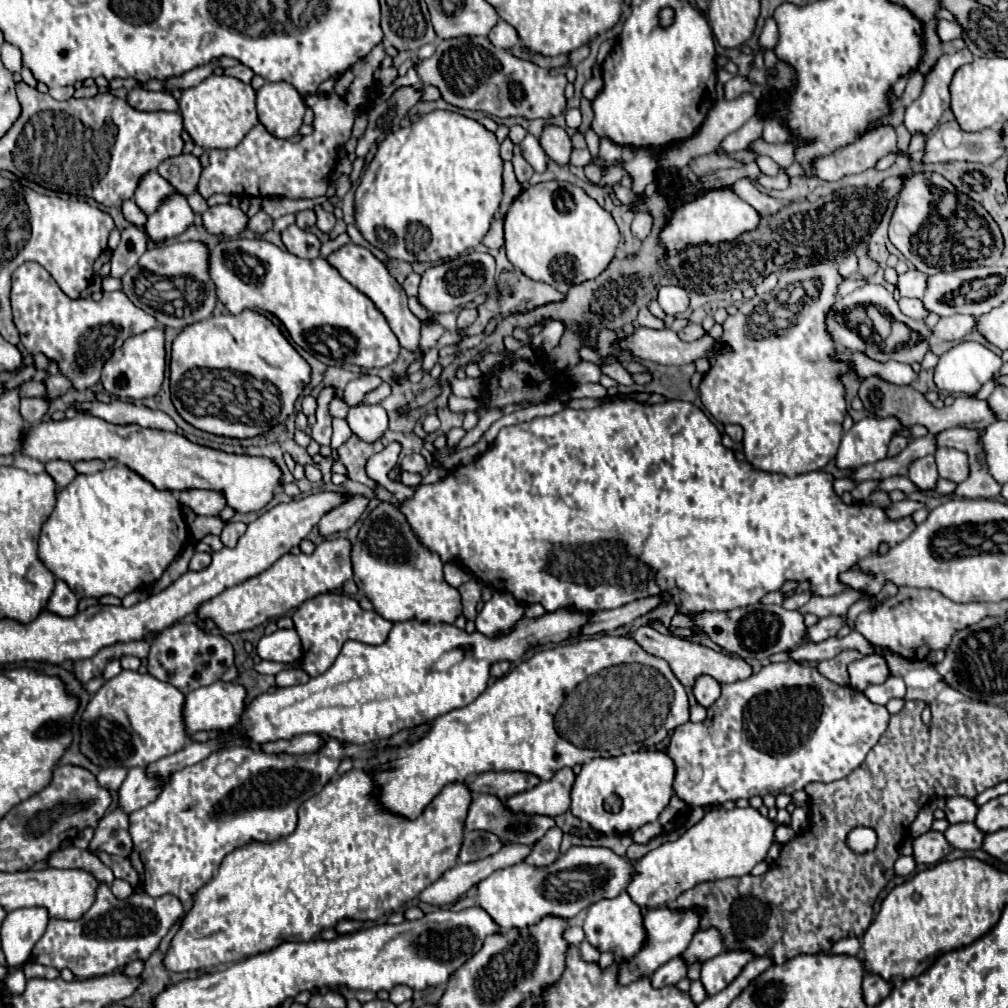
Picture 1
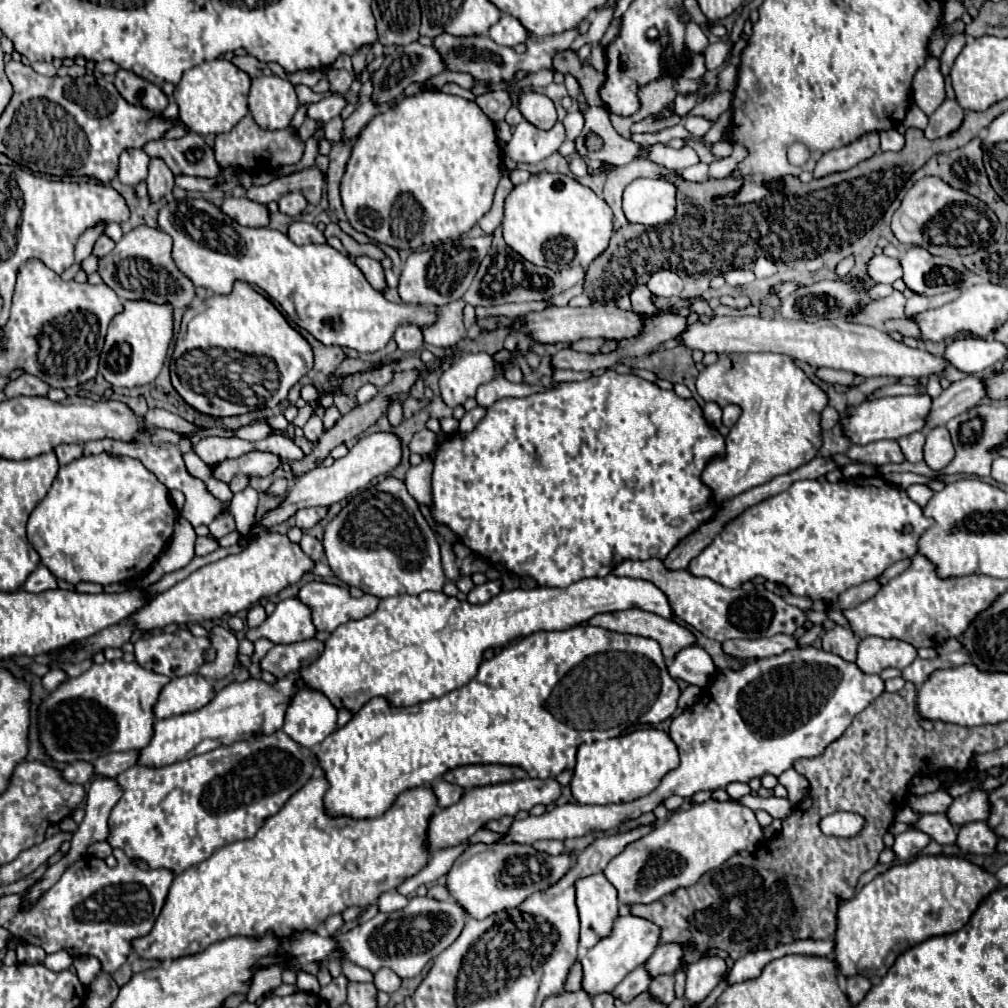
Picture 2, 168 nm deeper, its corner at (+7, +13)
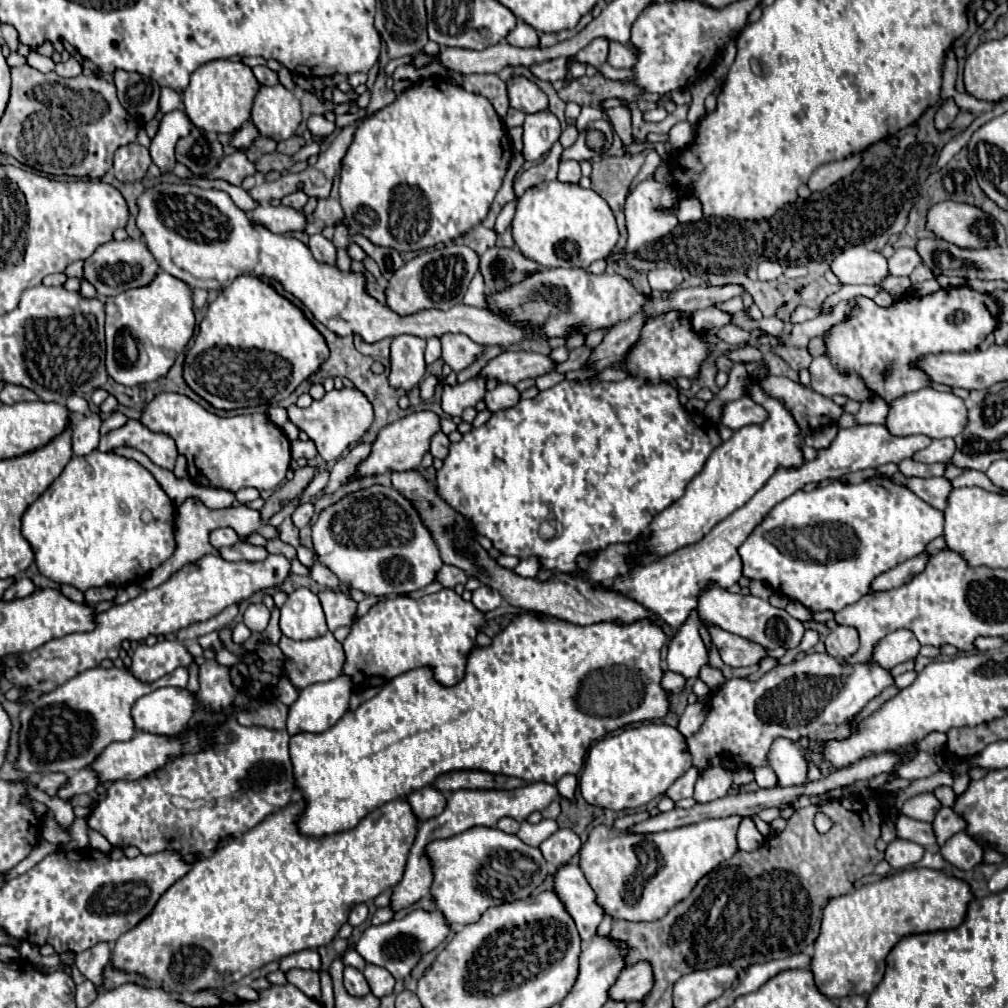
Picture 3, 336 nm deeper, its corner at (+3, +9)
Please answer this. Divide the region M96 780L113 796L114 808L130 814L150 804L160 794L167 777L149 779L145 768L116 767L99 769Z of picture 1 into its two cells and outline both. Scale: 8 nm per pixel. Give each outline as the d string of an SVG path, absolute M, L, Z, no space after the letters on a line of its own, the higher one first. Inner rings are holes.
M104 768L99 769L96 775L97 783L101 788L106 788L110 792L113 798L117 797L117 789L120 789L120 785L124 782L127 776L127 768Z
M134 767L127 769L127 776L117 789L117 797L114 798L114 808L119 811L132 813L150 804L160 794L161 785L164 785L167 777L149 779L145 775L145 768Z

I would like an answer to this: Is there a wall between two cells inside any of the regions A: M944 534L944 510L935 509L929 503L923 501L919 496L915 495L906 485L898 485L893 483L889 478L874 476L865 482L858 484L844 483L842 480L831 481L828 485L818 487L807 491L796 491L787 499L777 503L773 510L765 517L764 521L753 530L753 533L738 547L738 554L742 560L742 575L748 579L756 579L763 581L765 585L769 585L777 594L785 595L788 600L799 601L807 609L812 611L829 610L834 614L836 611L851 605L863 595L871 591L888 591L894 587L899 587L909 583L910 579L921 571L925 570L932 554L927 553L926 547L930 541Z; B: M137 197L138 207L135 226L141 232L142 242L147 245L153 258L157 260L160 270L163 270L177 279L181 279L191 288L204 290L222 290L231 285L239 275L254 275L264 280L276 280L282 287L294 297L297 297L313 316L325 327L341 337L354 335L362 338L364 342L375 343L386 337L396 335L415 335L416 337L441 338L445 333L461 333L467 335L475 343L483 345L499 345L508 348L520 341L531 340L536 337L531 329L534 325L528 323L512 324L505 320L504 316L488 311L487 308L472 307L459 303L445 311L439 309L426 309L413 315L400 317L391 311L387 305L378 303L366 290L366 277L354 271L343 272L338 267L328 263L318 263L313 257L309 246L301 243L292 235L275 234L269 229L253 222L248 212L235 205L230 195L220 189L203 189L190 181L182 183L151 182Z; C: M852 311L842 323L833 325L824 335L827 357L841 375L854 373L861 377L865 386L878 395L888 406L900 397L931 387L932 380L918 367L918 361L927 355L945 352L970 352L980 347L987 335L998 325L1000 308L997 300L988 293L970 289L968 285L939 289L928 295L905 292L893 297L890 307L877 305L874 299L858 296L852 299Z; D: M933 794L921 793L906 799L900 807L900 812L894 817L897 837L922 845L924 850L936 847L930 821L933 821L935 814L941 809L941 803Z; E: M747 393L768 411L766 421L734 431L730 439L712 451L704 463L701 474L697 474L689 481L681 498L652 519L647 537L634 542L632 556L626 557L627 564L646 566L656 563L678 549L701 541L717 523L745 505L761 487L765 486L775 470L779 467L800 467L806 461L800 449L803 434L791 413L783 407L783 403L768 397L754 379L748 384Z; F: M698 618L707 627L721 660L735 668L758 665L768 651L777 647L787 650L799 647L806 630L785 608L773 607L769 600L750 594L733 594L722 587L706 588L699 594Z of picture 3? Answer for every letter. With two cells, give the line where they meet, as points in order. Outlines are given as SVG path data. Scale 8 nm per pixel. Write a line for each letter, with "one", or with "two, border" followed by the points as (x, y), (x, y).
A: two, border (925, 551), (923, 550), (890, 569), (881, 572), (870, 583), (870, 589)
B: one
C: one
D: two, border (898, 813), (914, 818), (929, 823)
E: one
F: two, border (704, 624), (717, 625), (751, 642), (760, 644), (767, 651)

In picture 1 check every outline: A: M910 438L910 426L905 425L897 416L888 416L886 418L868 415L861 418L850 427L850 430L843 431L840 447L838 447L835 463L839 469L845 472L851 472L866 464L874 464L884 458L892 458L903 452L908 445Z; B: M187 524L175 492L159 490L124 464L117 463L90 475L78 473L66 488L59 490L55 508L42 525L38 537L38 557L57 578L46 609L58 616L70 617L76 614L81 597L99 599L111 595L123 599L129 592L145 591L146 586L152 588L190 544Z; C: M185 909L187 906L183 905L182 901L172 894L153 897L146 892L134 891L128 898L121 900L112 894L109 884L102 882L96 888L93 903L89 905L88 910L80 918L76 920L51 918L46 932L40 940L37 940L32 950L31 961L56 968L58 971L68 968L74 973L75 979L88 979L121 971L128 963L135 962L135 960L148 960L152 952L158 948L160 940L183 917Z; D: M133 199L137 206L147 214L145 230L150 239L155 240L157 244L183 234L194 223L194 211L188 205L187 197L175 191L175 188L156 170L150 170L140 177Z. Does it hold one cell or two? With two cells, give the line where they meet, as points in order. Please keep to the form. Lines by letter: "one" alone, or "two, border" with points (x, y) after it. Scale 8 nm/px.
A: two, border (907, 438), (903, 434), (897, 434), (887, 445), (887, 456)
B: two, border (57, 579), (61, 579), (79, 598)
C: one
D: two, border (175, 192), (166, 195), (160, 201), (158, 207), (147, 216)

